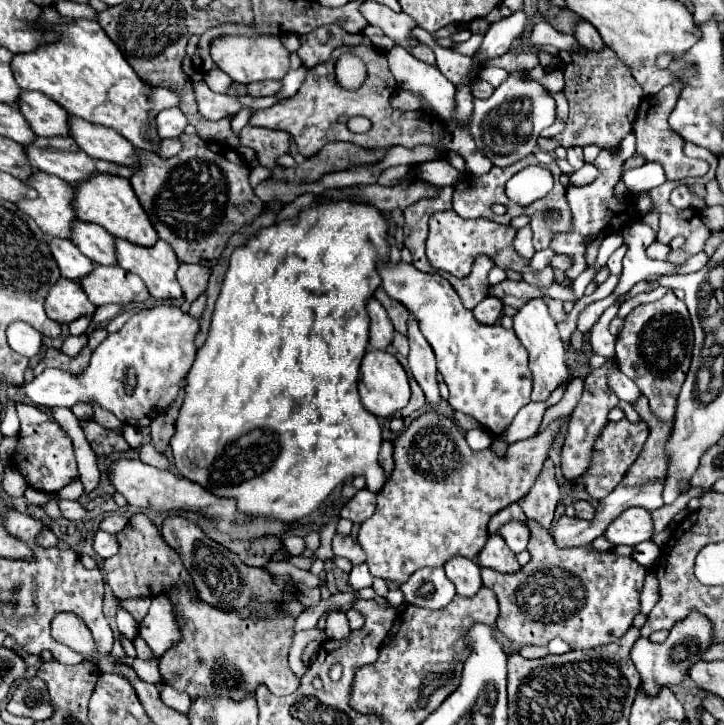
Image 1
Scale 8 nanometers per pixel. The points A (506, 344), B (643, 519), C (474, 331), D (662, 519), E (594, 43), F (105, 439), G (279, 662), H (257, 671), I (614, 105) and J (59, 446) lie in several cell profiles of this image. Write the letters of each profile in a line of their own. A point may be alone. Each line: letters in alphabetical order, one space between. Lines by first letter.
A C
B
D
E
F
G H
I
J

